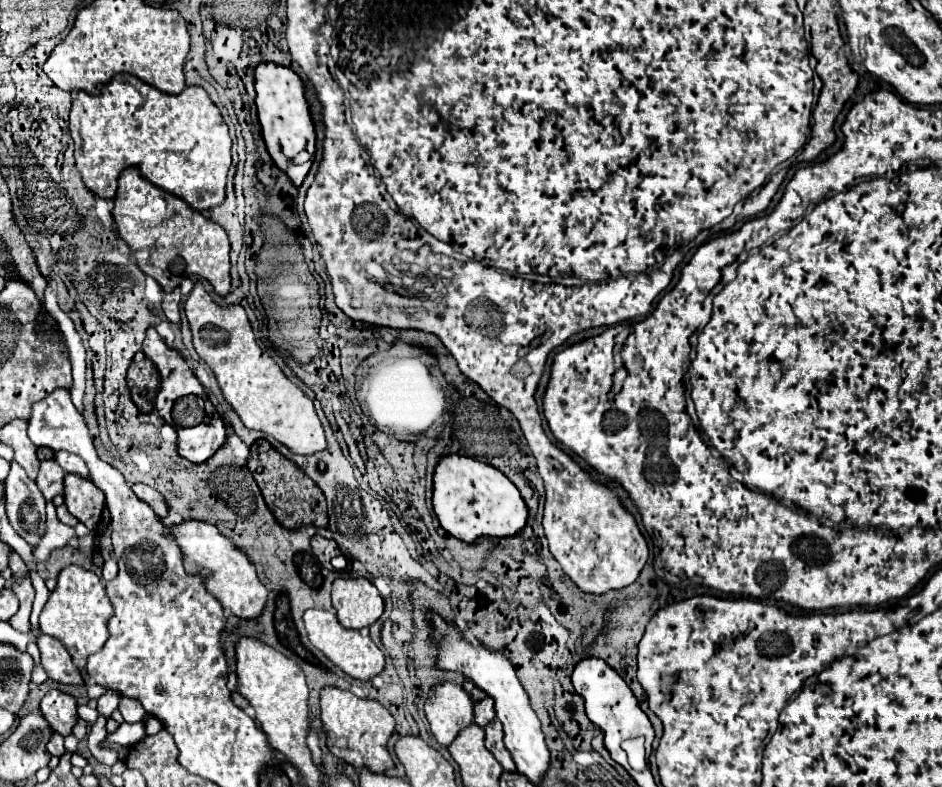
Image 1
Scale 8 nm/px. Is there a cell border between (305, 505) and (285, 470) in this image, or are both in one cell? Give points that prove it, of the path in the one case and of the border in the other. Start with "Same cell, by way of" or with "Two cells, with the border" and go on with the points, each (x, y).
Same cell, by way of (297, 489)

